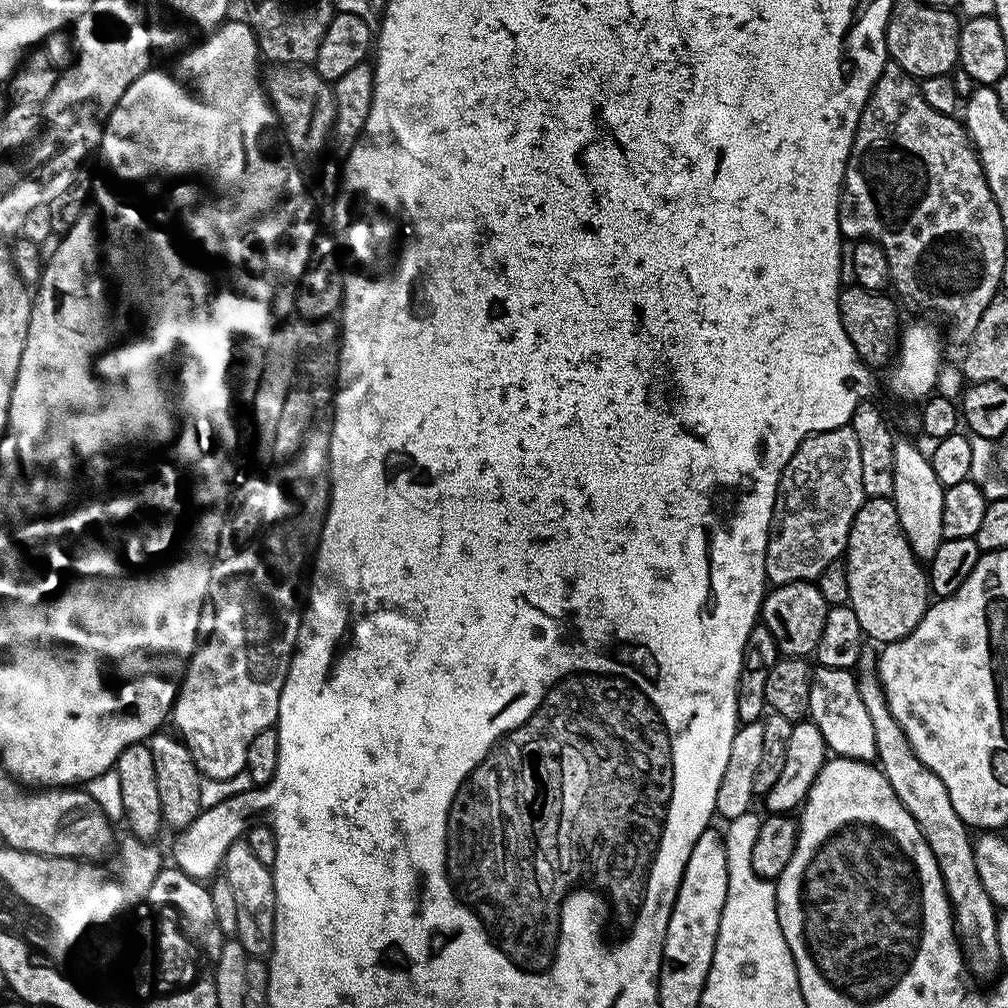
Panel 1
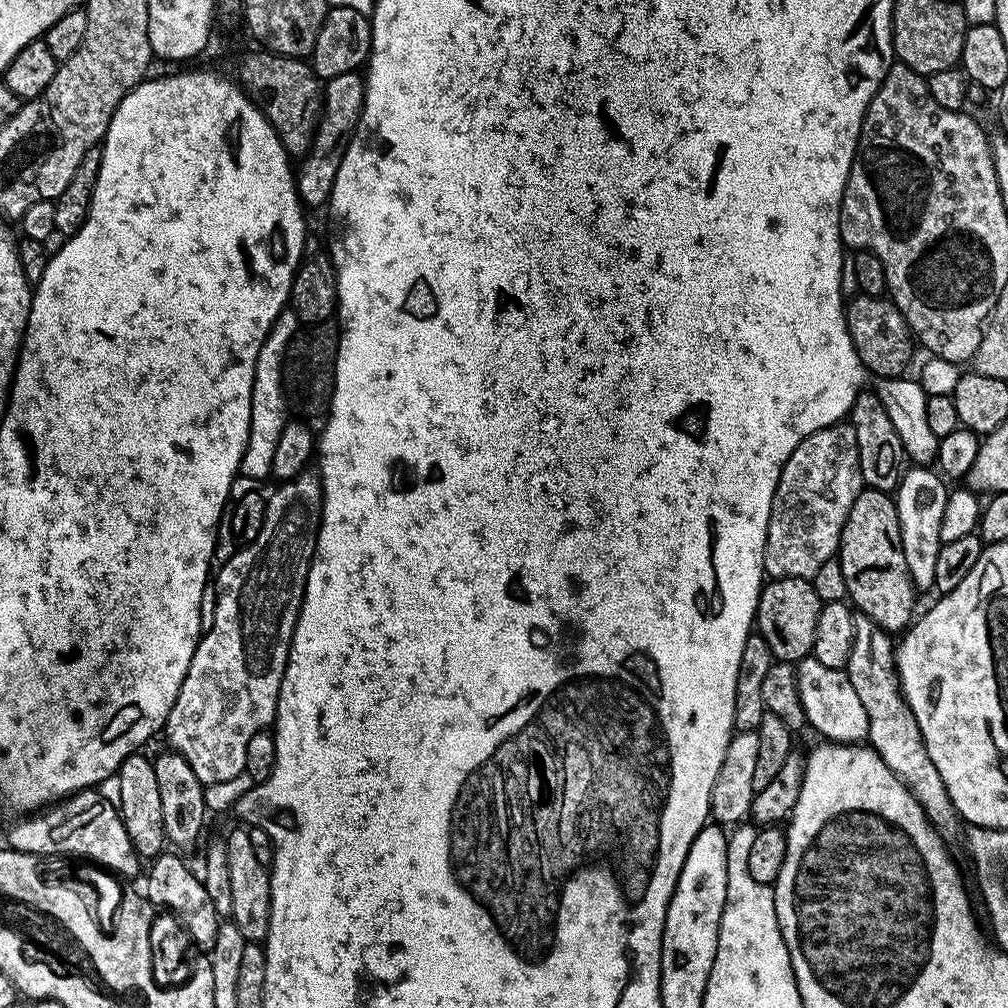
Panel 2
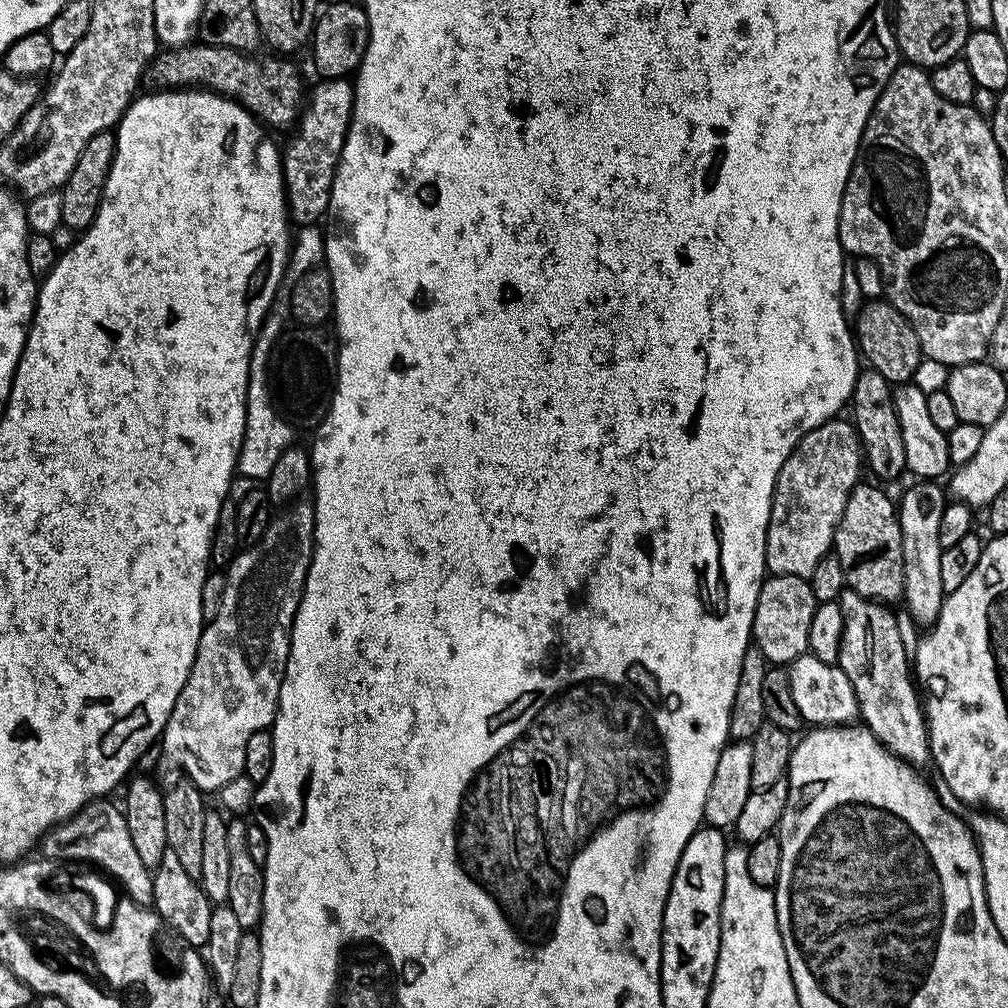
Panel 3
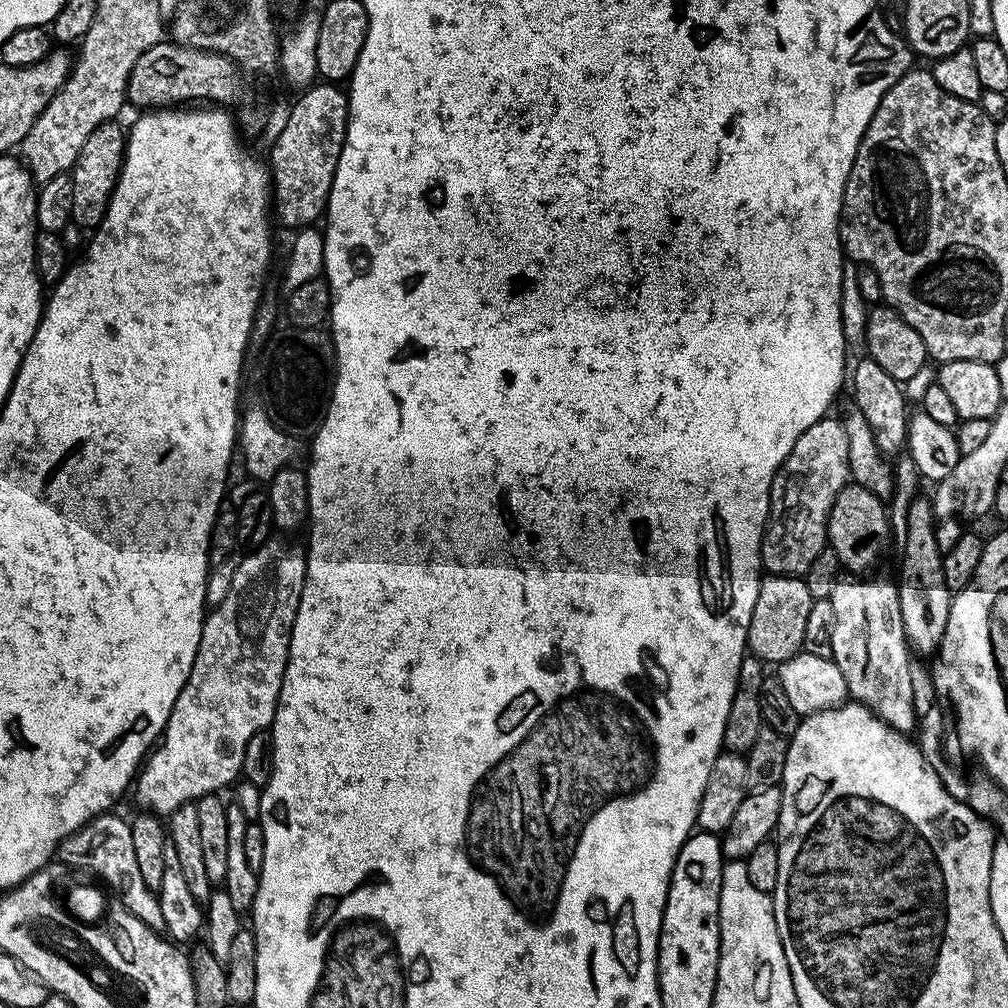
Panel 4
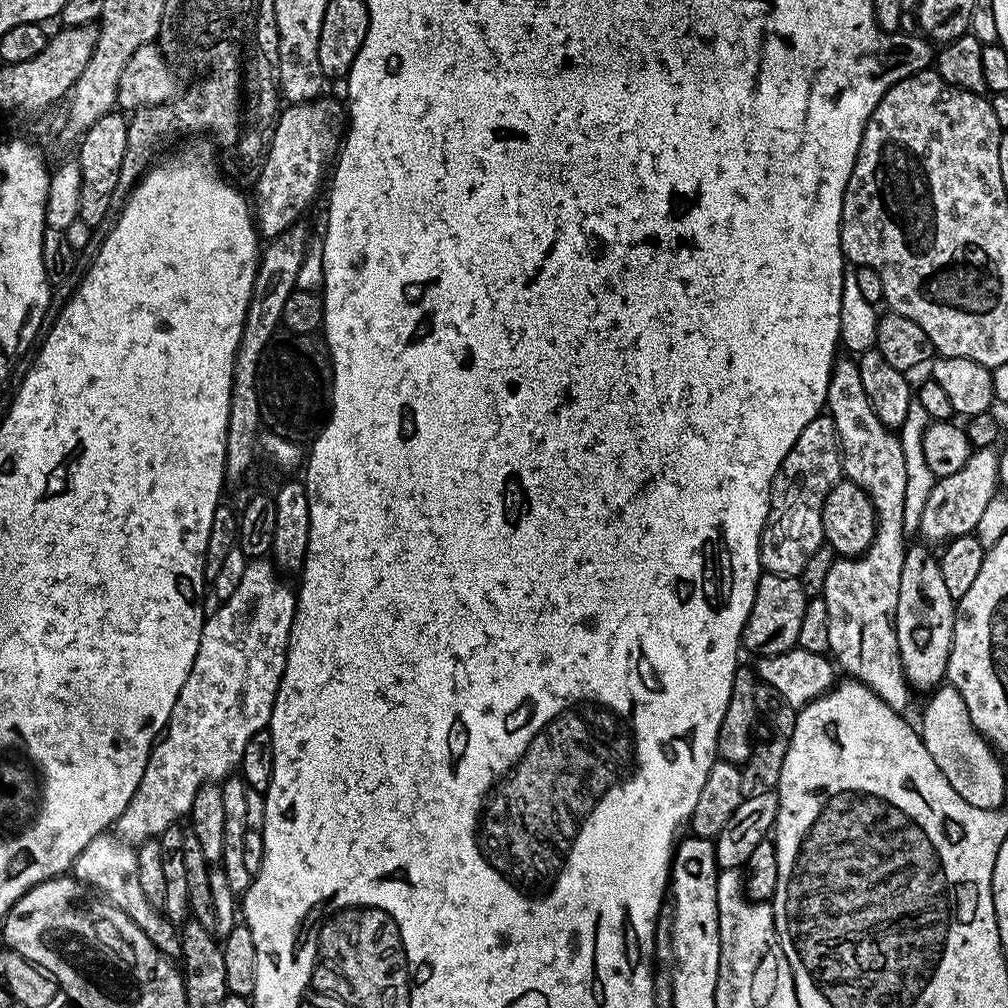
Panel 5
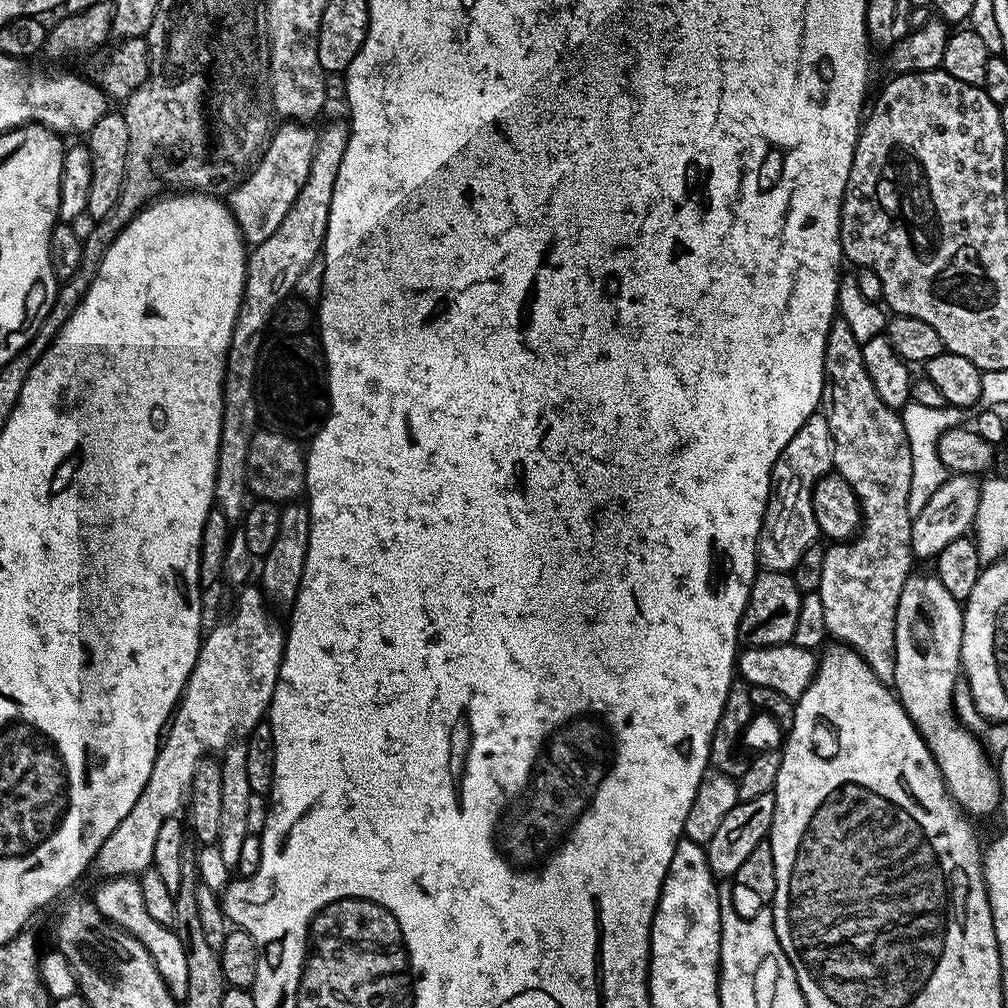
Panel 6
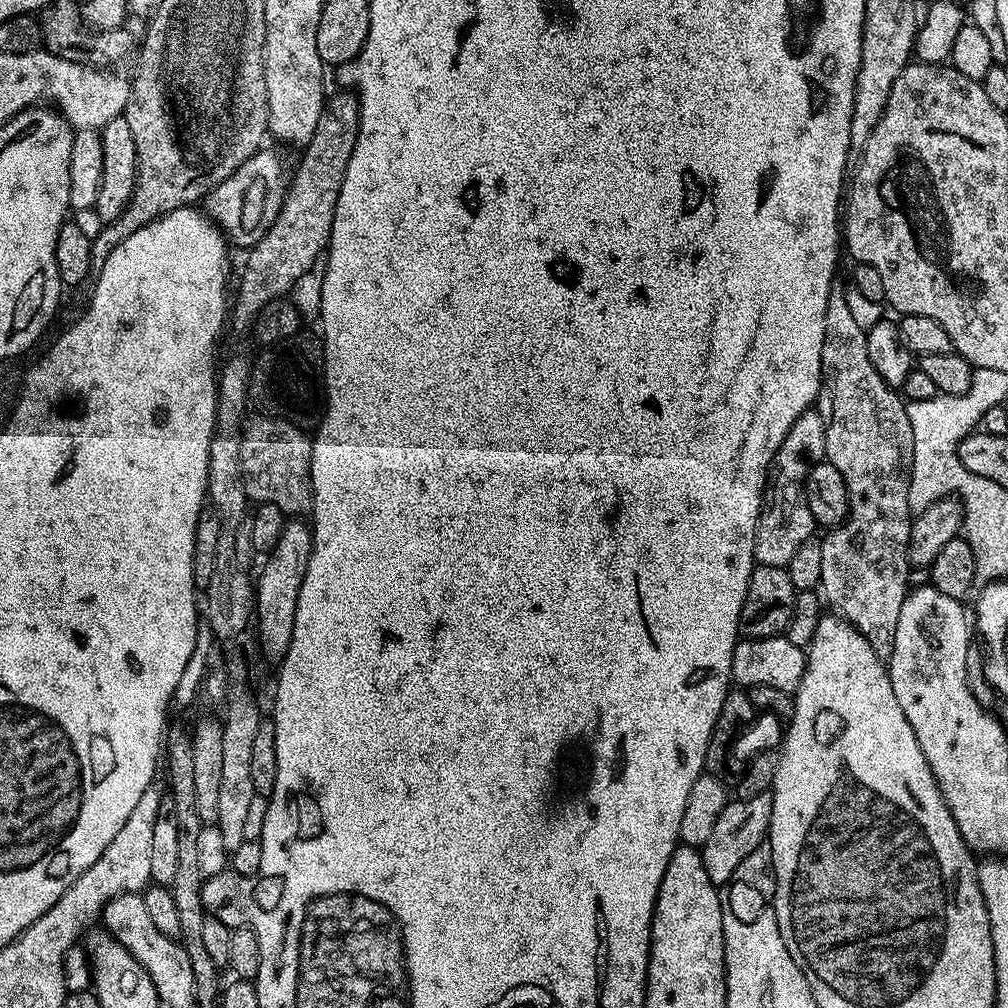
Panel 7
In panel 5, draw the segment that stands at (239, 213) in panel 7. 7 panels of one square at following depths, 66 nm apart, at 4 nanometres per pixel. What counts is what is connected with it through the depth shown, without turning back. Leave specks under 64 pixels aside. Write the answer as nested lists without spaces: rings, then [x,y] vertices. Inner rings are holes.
[[[321,95],[311,104],[288,104],[275,117],[270,143],[256,180],[254,219],[257,233],[271,242],[287,228],[301,223],[304,211],[316,200],[320,183],[325,183],[324,167],[337,155],[346,132],[346,108],[343,103]],[[284,112],[284,113],[283,113]],[[268,156],[268,157],[267,157]],[[329,159],[329,160],[328,160]]]

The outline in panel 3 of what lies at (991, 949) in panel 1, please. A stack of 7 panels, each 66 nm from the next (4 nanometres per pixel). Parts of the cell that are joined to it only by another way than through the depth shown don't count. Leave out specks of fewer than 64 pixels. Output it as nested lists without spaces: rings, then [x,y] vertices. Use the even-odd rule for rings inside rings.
[[[851,590],[842,591],[838,603],[844,623],[838,663],[846,678],[850,678],[850,686],[854,686],[854,694],[860,707],[858,716],[863,727],[870,729],[878,738],[878,742],[882,742],[899,760],[913,766],[921,766],[920,764],[924,763],[927,765],[930,760],[928,725],[924,719],[922,696],[910,675],[910,652],[909,649],[908,652],[904,649],[904,636],[896,625],[893,609],[881,604],[879,600],[868,600],[862,594]]]

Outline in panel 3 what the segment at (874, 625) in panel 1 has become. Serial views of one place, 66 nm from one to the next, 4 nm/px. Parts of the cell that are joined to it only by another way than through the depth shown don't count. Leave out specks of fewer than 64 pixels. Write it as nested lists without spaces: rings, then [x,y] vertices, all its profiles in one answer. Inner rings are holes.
[[[865,482],[857,483],[854,491],[850,494],[850,498],[846,498],[846,510],[842,510],[842,518],[836,527],[836,539],[834,541],[834,552],[838,556],[838,561],[842,564],[842,574],[844,575],[845,585],[851,591],[862,594],[868,600],[879,600],[885,606],[895,605],[895,600],[899,601],[904,595],[904,559],[902,558],[902,534],[900,533],[900,518],[898,515],[898,504],[895,499],[891,500],[886,493],[875,483],[864,484]]]

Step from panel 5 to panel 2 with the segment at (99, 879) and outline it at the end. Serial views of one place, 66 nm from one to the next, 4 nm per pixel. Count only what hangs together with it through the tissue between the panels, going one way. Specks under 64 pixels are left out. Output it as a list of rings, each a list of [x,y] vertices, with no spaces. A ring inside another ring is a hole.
[[[96,790],[77,792],[71,797],[70,804],[80,809],[61,820],[52,820],[51,811],[48,810],[21,819],[24,820],[21,824],[9,830],[7,847],[14,852],[24,852],[27,856],[83,858],[120,878],[138,875],[142,860],[131,844],[117,805],[108,803]]]

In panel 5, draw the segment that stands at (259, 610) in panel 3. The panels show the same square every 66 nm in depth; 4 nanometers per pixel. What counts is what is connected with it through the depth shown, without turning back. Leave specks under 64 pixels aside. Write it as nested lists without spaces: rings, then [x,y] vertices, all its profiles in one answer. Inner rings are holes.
[[[256,558],[245,566],[245,574],[230,598],[219,605],[216,613],[209,615],[198,642],[198,654],[190,674],[174,702],[168,727],[157,739],[146,762],[142,782],[134,790],[134,798],[126,806],[114,825],[115,835],[121,841],[139,846],[159,838],[176,820],[184,820],[194,802],[194,794],[203,784],[220,782],[237,771],[242,750],[254,734],[265,731],[272,717],[272,707],[278,694],[280,679],[288,657],[288,643],[296,613],[296,592],[287,584],[275,564],[268,558]]]

